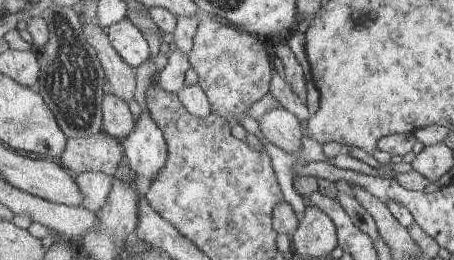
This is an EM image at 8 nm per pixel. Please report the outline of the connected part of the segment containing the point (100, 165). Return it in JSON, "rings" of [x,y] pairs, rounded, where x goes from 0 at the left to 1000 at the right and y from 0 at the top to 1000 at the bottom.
{"rings":[[[225,500],[205,523],[150,535],[145,581],[137,592],[130,619],[163,673],[185,662],[211,662],[231,665],[236,677],[251,685],[275,604],[278,592],[264,538]]]}

